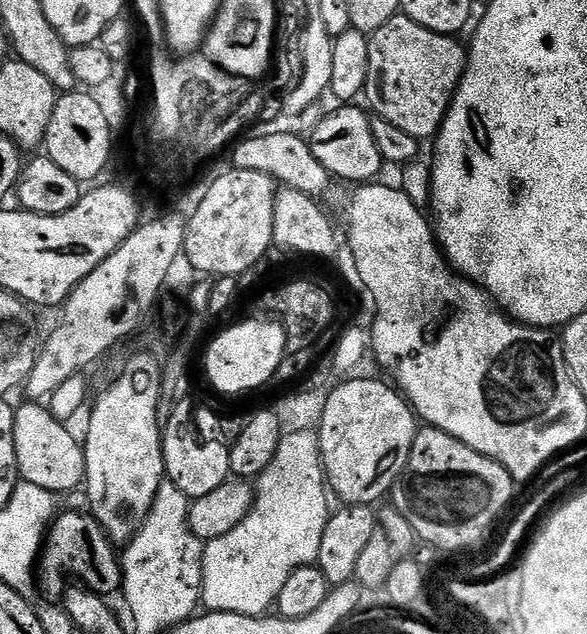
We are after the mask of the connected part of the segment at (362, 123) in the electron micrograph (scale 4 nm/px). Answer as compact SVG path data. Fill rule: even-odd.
M343 106L337 112L321 115L318 126L310 133L310 147L314 158L318 158L320 165L328 171L329 177L340 180L349 180L352 186L363 186L369 182L375 181L376 176L382 169L380 151L376 146L376 137L371 121L368 122L369 113L363 112L356 106Z

